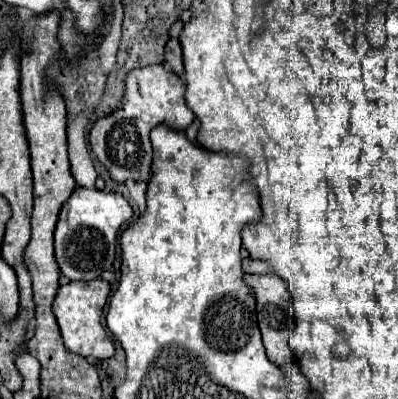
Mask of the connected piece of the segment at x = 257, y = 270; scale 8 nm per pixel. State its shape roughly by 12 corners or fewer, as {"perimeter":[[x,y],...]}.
{"perimeter":[[244,258],[242,268],[247,274],[265,274],[271,264],[265,260]]}

